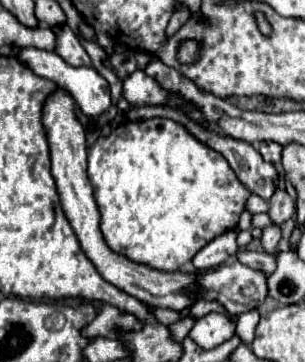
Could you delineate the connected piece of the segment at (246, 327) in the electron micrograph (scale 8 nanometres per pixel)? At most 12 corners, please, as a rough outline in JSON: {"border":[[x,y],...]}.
{"border":[[248,311],[238,317],[236,335],[244,345],[254,339],[258,311]]}

